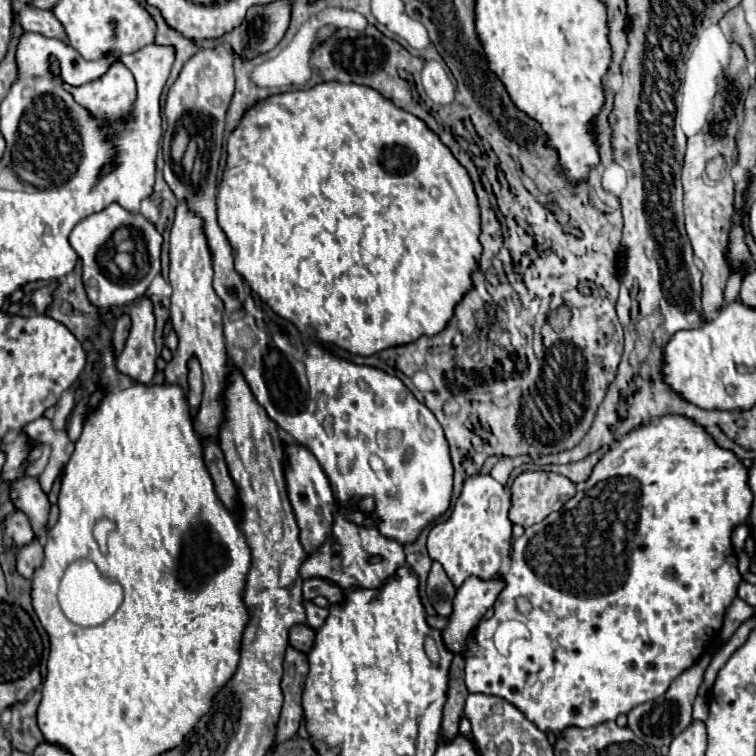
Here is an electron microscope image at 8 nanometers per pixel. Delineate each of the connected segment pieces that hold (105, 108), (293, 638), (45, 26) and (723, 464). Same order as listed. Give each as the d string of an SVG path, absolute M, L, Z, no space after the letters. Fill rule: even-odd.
M114 60L108 70L92 80L92 82L86 82L82 86L70 86L70 84L62 84L62 88L66 92L70 92L74 96L74 100L86 108L94 118L98 118L102 124L112 124L112 122L118 122L118 120L124 120L132 114L132 108L134 108L134 100L136 100L136 82L134 82L134 76L132 72L120 62L120 60Z
M304 624L292 626L290 628L290 644L296 650L308 654L310 648L312 648L312 644L314 644L314 630L310 626L304 626Z
M22 4L16 10L16 20L24 32L38 32L42 36L60 38L60 40L68 42L64 30L62 30L62 24L58 22L58 18L54 18L54 14L50 10L40 10L36 6Z
M664 416L658 424L648 424L642 428L632 430L620 442L616 442L596 464L592 476L582 484L582 490L576 492L560 510L544 518L542 522L528 526L526 532L514 542L512 546L512 566L510 572L504 576L504 590L500 592L494 604L494 616L482 620L476 628L476 634L468 640L468 654L466 654L466 686L470 692L494 694L514 702L542 732L558 732L570 726L590 728L596 724L604 724L608 720L616 720L618 714L626 714L638 704L658 698L668 690L672 680L680 676L686 668L690 668L718 638L718 630L722 628L722 620L726 608L736 598L738 590L738 558L732 548L732 532L738 524L748 520L752 506L752 490L748 486L748 470L736 458L734 452L720 448L710 434L694 424L690 418L682 416ZM518 598L526 598L532 608L528 614L518 612ZM506 620L520 620L528 626L532 636L526 642L514 646L508 656L502 656L494 646L494 632L500 622Z

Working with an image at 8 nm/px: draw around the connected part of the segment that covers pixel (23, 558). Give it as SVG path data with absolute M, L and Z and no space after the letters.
M34 538L30 544L20 548L20 552L18 552L18 572L24 578L32 578L34 570L40 568L42 562L44 562L44 548L42 548L40 540Z

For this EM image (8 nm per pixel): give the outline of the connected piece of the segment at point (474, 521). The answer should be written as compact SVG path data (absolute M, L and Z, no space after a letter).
M490 474L466 478L462 494L452 508L448 520L438 522L428 534L428 554L444 566L444 572L456 588L470 576L490 580L502 564L502 546L508 548L512 538L512 522L508 518L510 492Z

